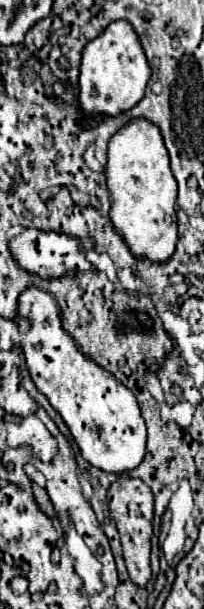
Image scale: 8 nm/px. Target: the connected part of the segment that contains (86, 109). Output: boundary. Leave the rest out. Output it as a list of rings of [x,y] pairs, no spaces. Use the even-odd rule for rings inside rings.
[[[126,21],[110,23],[104,33],[90,41],[82,51],[82,67],[78,79],[78,109],[82,127],[94,127],[100,115],[116,117],[124,111],[130,111],[144,97],[148,79],[150,67],[132,25]],[[92,89],[98,91],[98,97],[92,97]]]

